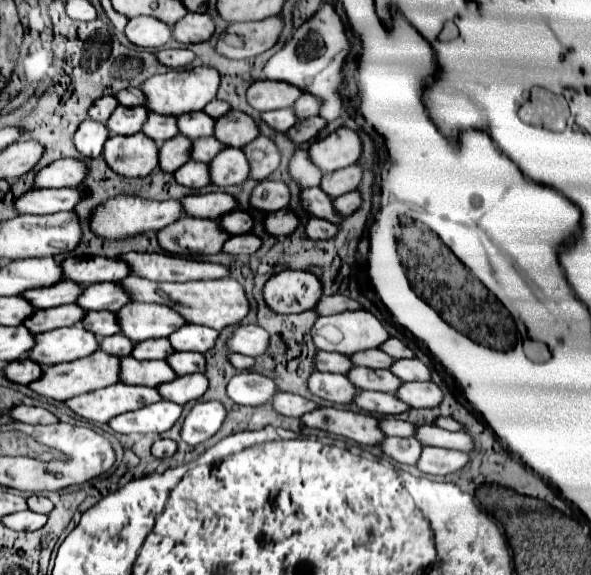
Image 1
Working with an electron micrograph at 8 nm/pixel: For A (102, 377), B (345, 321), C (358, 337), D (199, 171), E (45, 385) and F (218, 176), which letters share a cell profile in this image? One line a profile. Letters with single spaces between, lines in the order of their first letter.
A E
B C
D
F

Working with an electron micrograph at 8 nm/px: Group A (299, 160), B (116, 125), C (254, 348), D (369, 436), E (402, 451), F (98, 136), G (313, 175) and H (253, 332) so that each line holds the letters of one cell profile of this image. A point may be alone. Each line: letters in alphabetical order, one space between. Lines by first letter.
A G
B
C H
D
E
F

